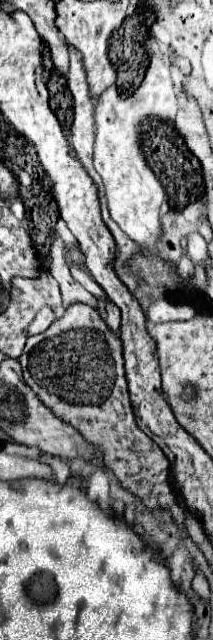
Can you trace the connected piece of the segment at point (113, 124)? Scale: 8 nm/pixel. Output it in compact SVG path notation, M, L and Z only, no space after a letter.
M147 50L149 54L149 68L145 72L145 78L141 82L141 88L137 88L131 96L123 98L117 90L117 86L109 86L107 90L103 90L103 94L97 98L95 104L95 124L97 124L97 138L95 138L95 170L101 174L103 184L105 184L105 196L107 196L107 206L111 212L111 218L119 224L119 228L131 238L135 240L143 252L147 254L159 254L159 246L157 246L157 238L161 238L161 222L159 222L159 208L165 200L165 190L159 182L159 178L153 174L151 166L145 160L145 154L141 150L141 124L145 120L159 120L165 124L173 124L175 122L175 114L177 114L177 94L175 94L175 86L171 80L171 70L169 66L163 62L163 58L153 52Z

